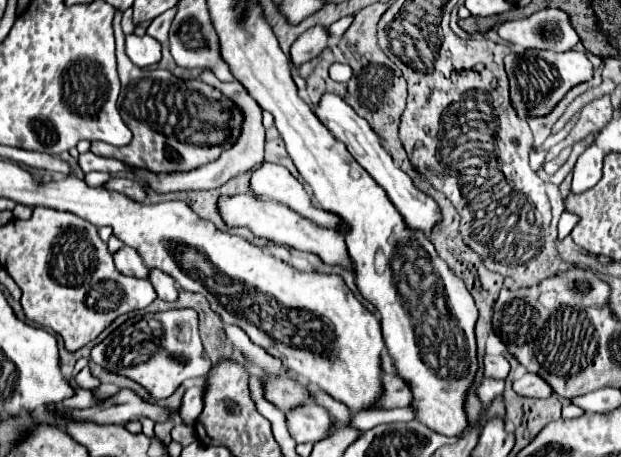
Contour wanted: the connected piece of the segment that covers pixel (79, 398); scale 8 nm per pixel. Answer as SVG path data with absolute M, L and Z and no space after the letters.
M71 379L71 385L75 387L77 393L71 399L65 399L63 401L65 405L73 405L73 407L93 407L93 405L103 405L105 403L105 399L97 399L91 391L77 387L77 383L73 379Z

